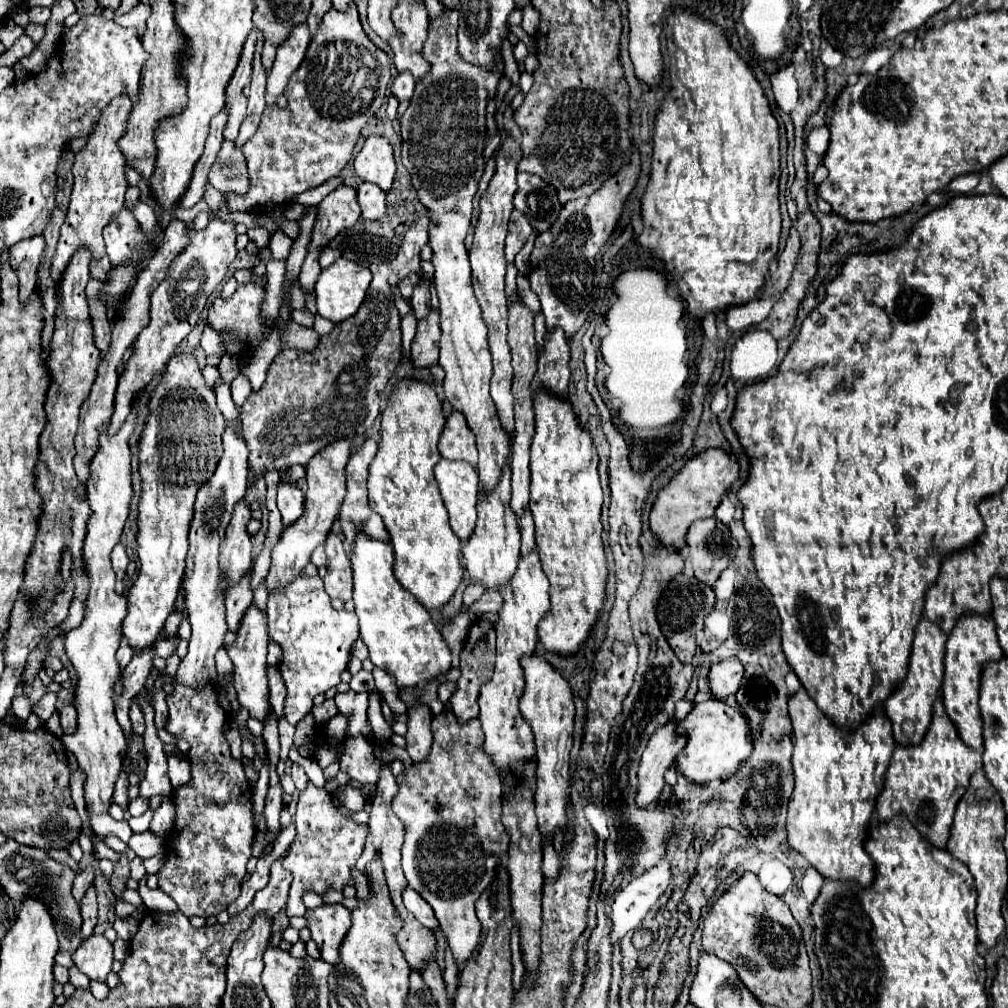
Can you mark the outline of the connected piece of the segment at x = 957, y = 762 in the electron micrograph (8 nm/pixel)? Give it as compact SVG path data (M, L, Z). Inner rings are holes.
M938 696L934 704L932 722L922 742L918 746L896 744L894 754L890 758L890 766L886 770L886 786L878 796L876 816L880 820L886 820L904 812L908 820L916 826L916 830L924 834L926 840L930 840L938 848L944 848L950 836L950 824L954 818L956 804L966 792L970 776L980 766L982 754L978 750L970 750L962 742L954 722L948 718L944 704Z

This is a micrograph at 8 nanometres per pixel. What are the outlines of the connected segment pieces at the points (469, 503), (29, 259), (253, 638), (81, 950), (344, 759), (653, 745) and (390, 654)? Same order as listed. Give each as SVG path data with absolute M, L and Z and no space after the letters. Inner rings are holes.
M440 460L434 468L436 480L450 514L450 526L454 534L466 542L476 526L476 502L478 502L478 474L468 462Z
M40 236L22 240L14 244L10 252L10 264L20 280L20 302L24 304L26 298L32 294L36 280L38 280L38 264L42 258L42 252L46 248L46 242Z
M250 606L242 618L242 626L238 628L236 640L230 646L224 646L230 660L234 662L234 688L236 700L242 708L250 712L252 718L264 720L268 712L268 676L266 676L266 648L268 648L268 618L258 606Z
M92 934L78 946L72 960L90 980L104 982L112 970L112 944L102 934Z
M358 736L346 738L346 748L340 752L340 768L348 772L348 776L362 784L378 784L378 772L384 762L374 756L372 742Z
M668 722L662 726L654 738L650 738L638 768L638 792L636 792L636 806L646 808L658 800L664 788L664 772L674 766L676 756L686 746L686 738L678 736L676 726Z
M364 532L354 536L350 550L354 574L354 604L360 620L360 636L370 650L374 666L396 676L398 688L416 688L450 670L450 650L430 612L392 574L394 550L390 542L370 538Z

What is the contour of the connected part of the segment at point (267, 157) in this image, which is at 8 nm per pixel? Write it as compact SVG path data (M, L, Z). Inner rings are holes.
M352 2L344 12L328 10L310 40L302 66L298 66L286 86L286 114L276 104L268 106L258 132L242 146L250 188L246 194L226 192L228 210L248 212L266 206L284 206L294 196L338 176L352 158L360 130L386 102L388 82L390 60L366 36L356 4Z

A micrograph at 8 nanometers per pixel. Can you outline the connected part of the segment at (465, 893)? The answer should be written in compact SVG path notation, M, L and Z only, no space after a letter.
M440 712L432 720L432 734L434 742L430 754L408 768L402 786L394 796L392 810L406 824L402 870L408 886L432 906L456 962L464 964L480 942L480 922L474 912L474 902L490 886L498 866L498 850L504 836L504 826L500 822L502 782L498 770L494 770L494 762L482 754L482 726L478 718L460 724L452 712Z

